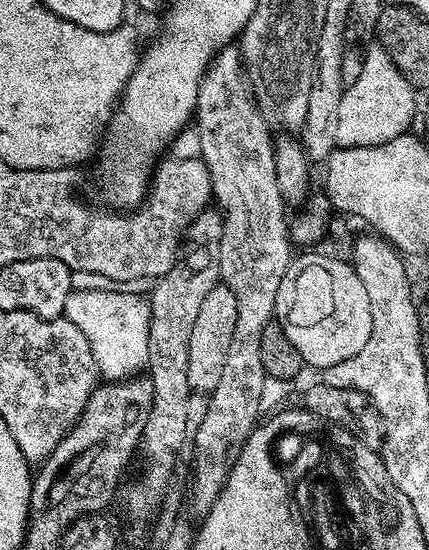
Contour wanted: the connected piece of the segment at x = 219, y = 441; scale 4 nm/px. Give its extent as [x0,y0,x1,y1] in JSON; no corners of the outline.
[189,48,291,519]

